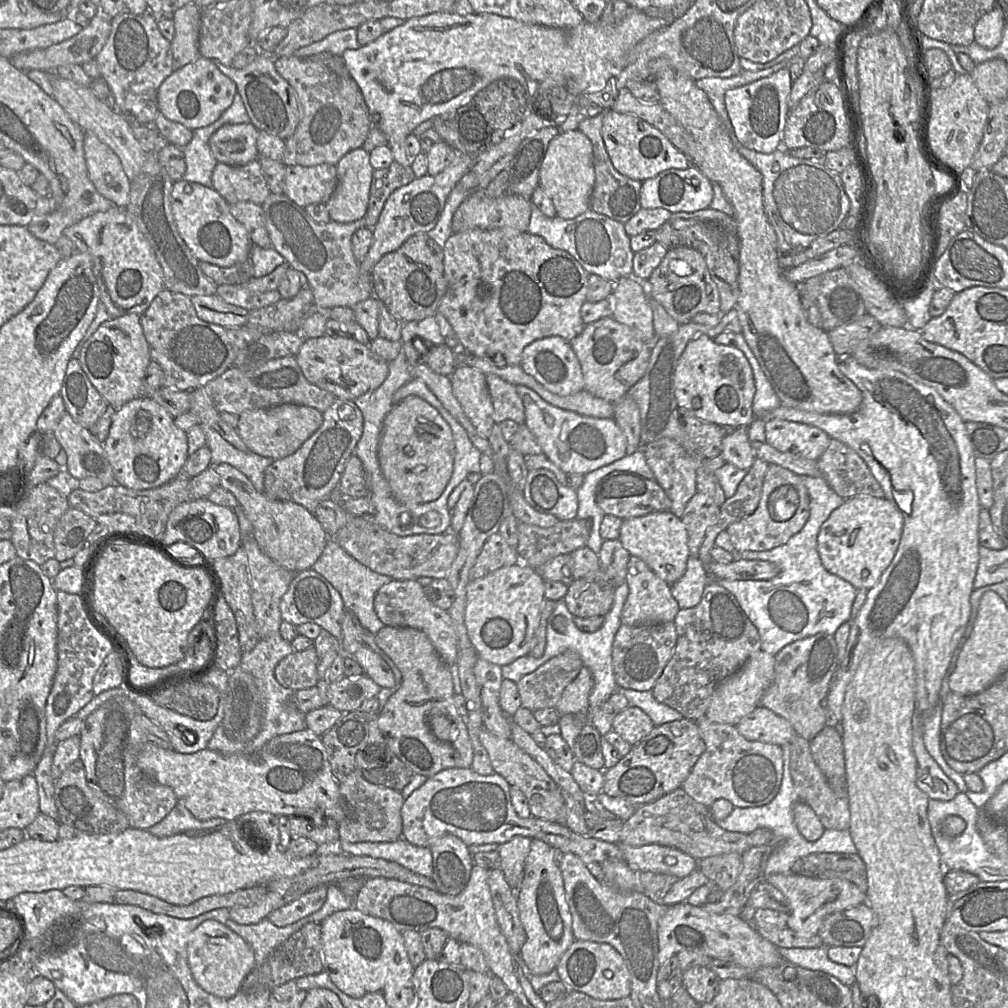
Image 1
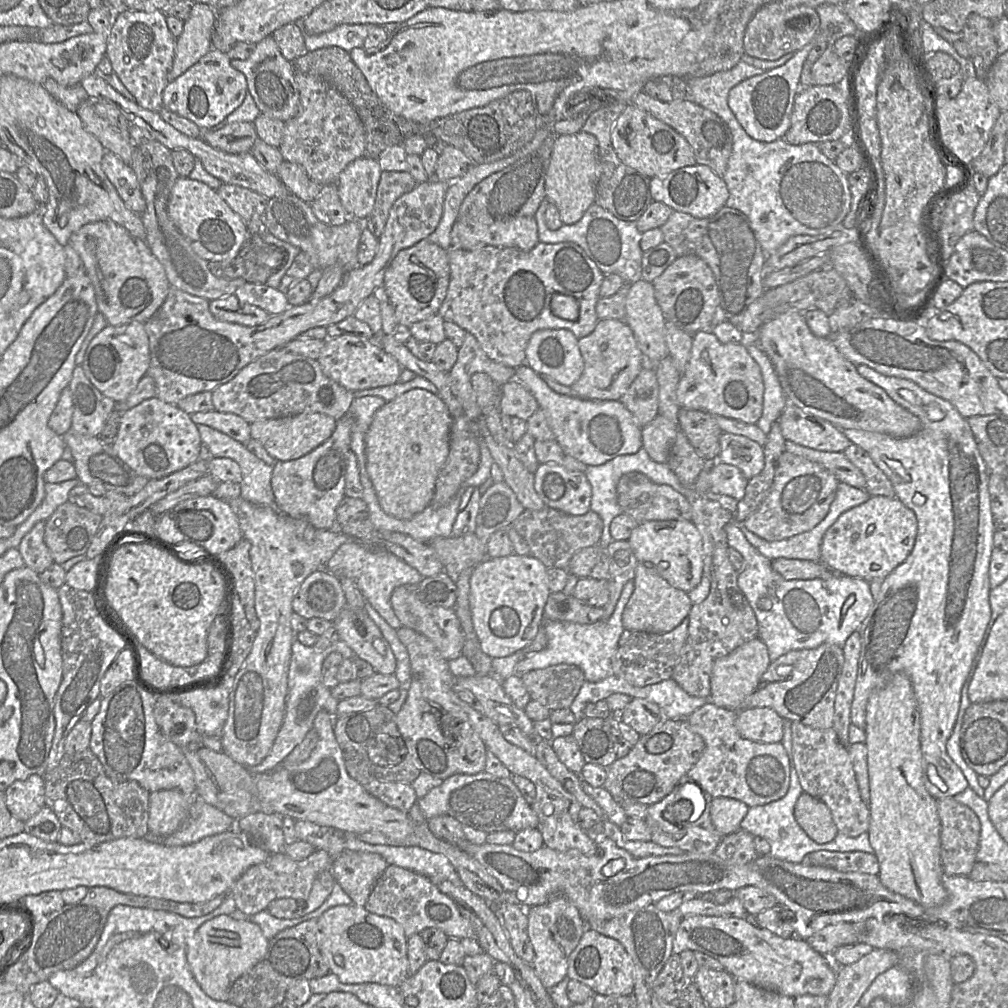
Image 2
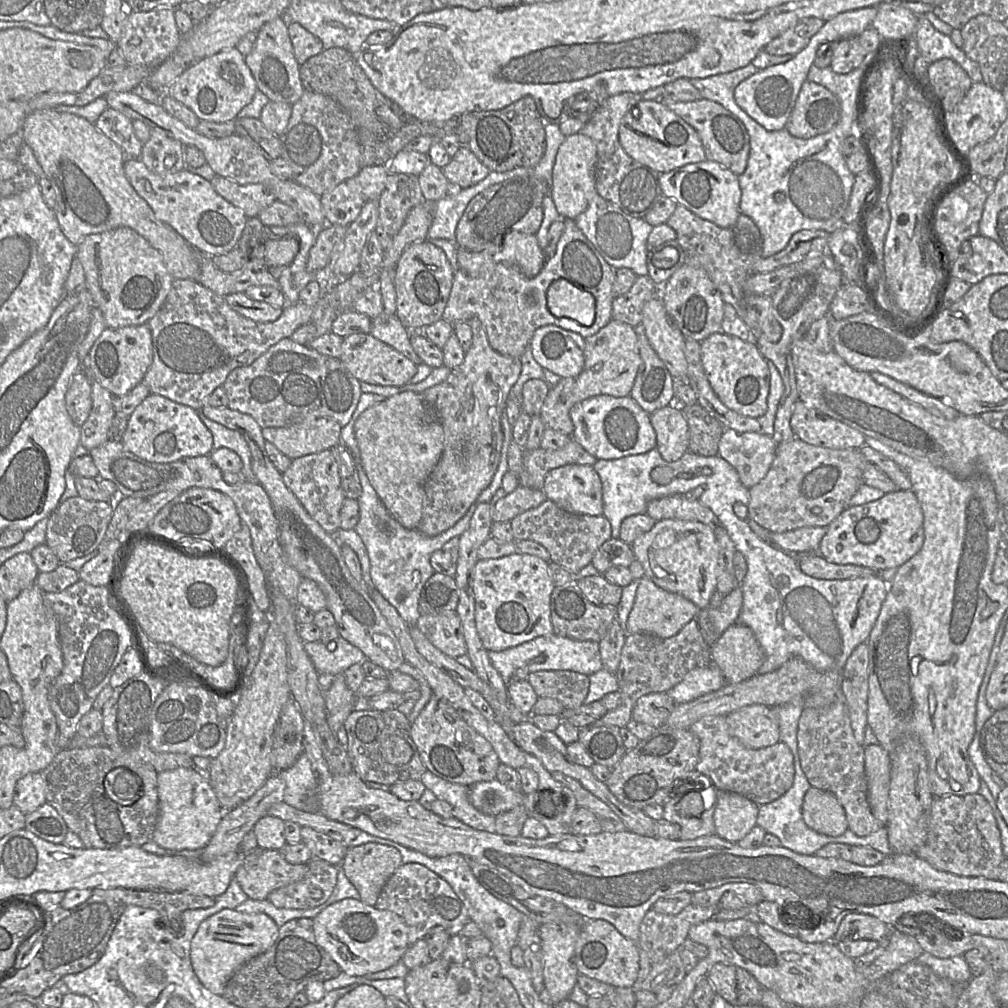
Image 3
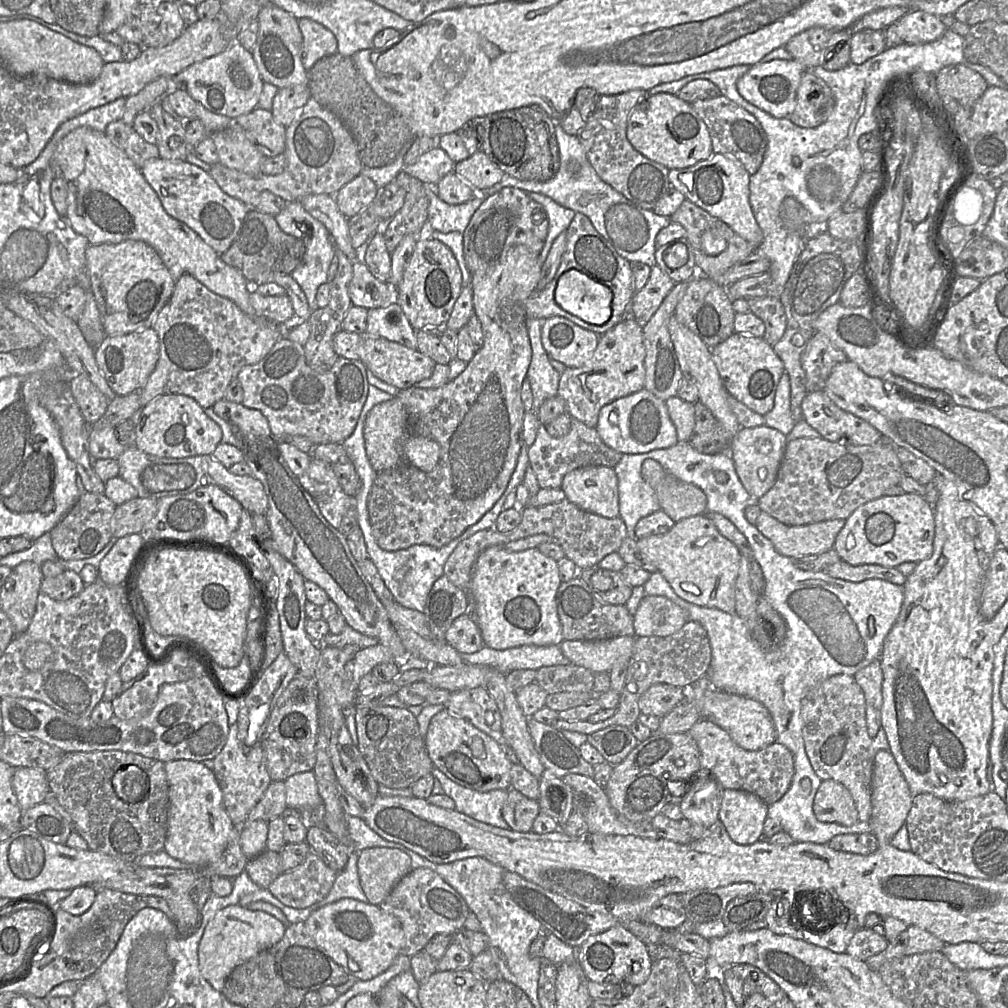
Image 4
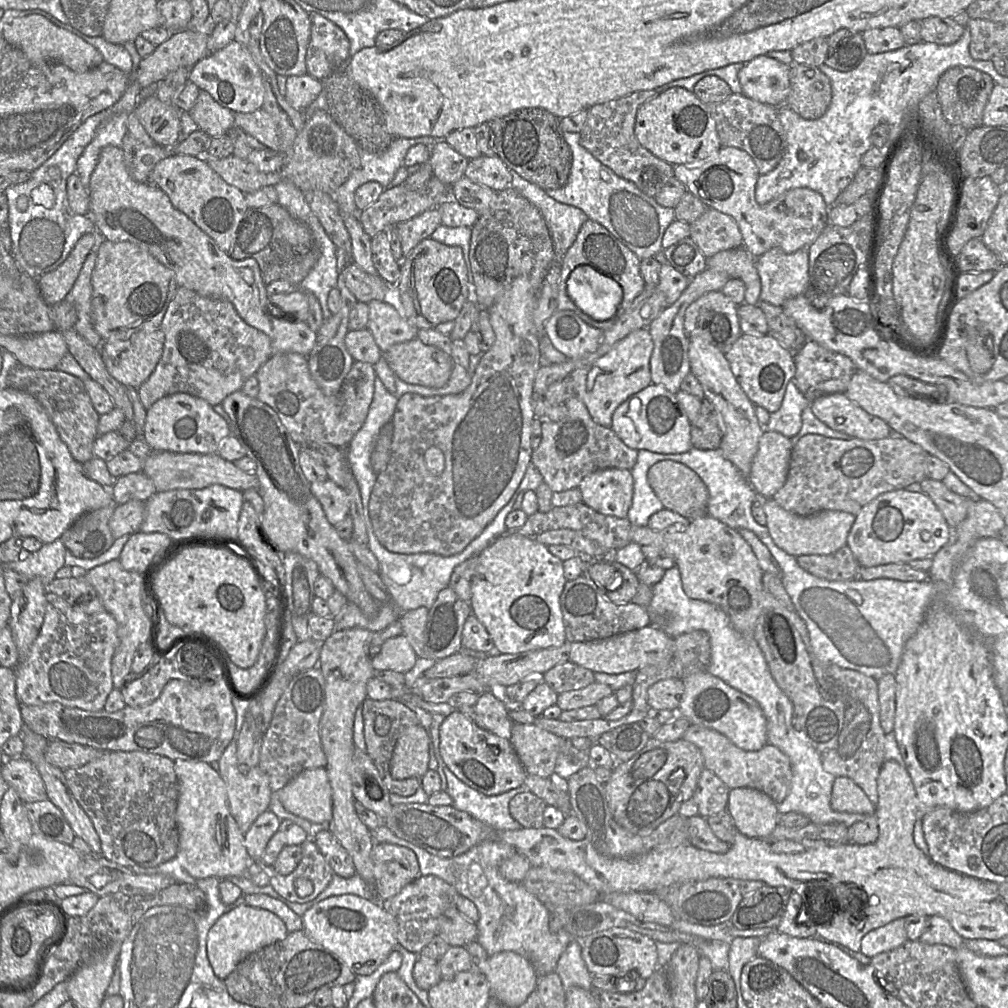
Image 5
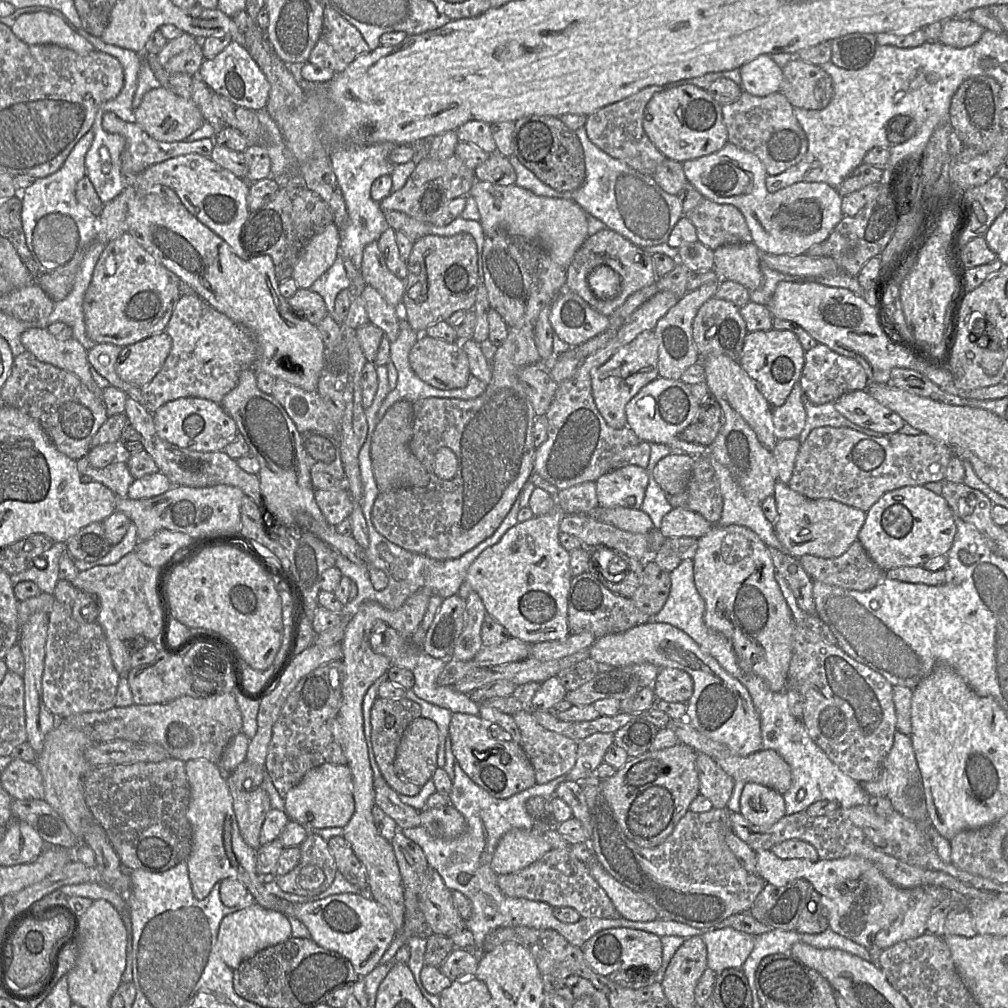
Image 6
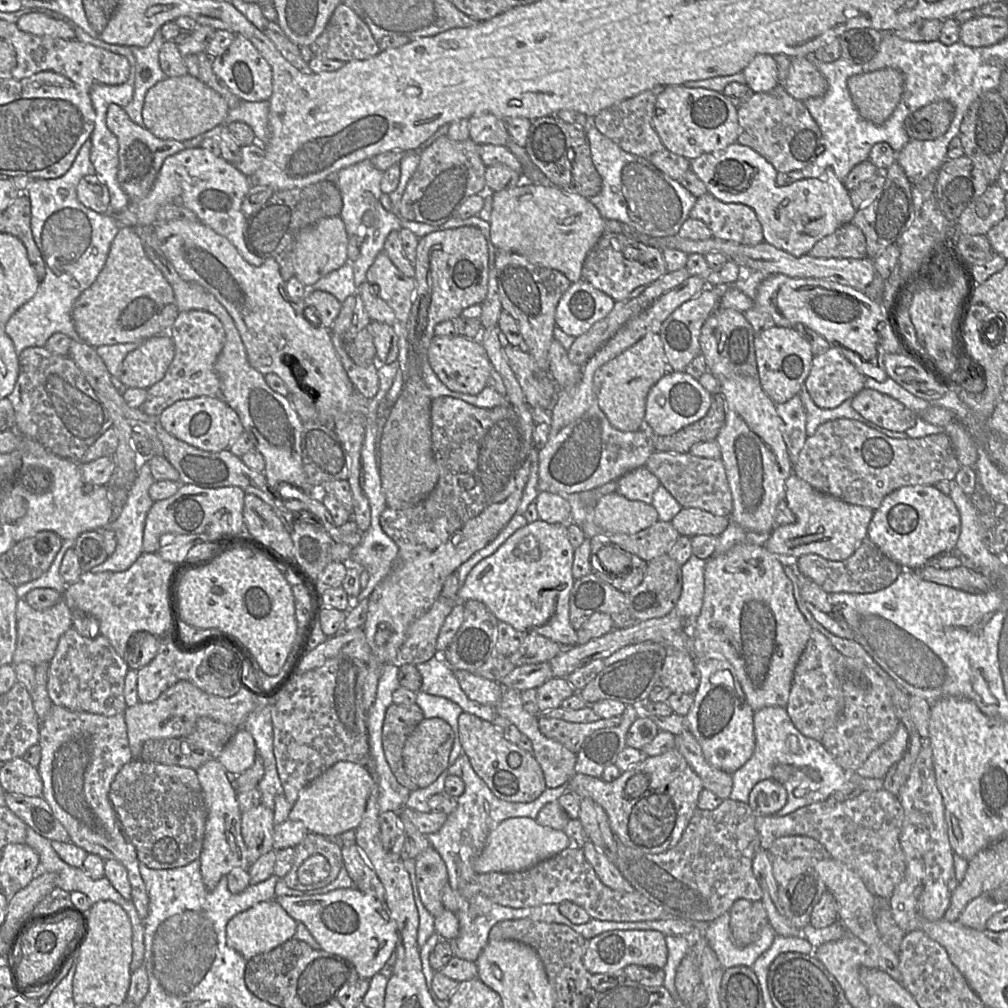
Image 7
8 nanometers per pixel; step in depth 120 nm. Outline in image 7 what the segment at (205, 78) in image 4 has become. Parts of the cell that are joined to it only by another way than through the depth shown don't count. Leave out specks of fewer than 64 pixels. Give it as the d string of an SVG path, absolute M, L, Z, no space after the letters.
M236 35L233 43L212 61L214 73L227 89L243 101L267 101L273 92L272 69L255 46L244 36Z

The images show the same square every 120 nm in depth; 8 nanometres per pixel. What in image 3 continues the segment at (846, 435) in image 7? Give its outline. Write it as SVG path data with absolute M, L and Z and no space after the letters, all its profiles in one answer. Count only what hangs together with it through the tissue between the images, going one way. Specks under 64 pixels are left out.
M799 438L778 445L766 476L750 488L749 518L769 532L803 527L828 527L844 510L859 487L867 459L857 448L831 449Z

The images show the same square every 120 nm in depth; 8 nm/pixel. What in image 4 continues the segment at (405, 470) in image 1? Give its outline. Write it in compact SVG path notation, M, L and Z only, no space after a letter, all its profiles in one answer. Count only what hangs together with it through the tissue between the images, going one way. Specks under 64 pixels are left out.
M396 397L379 403L370 410L366 416L363 436L367 458L377 473L394 467L401 461L424 472L431 472L440 460L440 446L436 441L408 431L407 412Z

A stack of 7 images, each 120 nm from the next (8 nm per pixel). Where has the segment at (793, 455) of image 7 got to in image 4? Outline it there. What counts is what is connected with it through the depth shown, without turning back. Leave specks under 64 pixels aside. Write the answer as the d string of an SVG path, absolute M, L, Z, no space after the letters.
M785 371L777 385L773 408L764 415L764 420L764 425L779 430L785 436L796 424L790 410L790 381Z

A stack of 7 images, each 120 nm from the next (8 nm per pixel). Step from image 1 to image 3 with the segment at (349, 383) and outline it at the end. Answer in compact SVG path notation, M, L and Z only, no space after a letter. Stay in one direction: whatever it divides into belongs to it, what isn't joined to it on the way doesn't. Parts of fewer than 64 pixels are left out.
M352 334L343 338L339 360L360 383L379 386L406 385L418 369L418 365L370 334Z

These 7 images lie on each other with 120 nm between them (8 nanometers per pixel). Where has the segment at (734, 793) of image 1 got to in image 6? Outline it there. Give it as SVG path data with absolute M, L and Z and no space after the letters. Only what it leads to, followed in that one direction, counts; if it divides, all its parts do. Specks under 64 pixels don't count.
M670 719L666 728L672 729L679 742L690 746L696 752L701 752L710 756L734 781L746 781L758 783L767 786L780 794L784 794L792 784L792 771L789 764L780 754L772 749L762 749L748 756L739 756L732 752L726 745L716 742L694 727L692 727L686 719L673 720Z

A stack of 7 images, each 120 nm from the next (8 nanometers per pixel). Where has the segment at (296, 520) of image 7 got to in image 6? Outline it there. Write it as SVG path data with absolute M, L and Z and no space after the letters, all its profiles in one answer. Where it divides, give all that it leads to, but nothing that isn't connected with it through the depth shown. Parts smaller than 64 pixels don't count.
M128 396L126 399L124 413L128 418L129 424L141 435L143 449L153 458L159 472L169 479L172 486L210 487L219 484L235 486L244 495L251 498L260 509L263 508L268 521L274 524L272 514L263 505L259 478L256 474L245 472L238 466L236 460L230 458L223 450L210 452L194 451L180 448L162 439L156 433L153 414L132 396Z

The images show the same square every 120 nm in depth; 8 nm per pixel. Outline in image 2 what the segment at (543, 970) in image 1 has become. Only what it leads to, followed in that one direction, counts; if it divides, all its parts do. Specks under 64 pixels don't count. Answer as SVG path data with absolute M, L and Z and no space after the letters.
M558 895L542 905L526 910L528 917L528 937L535 957L532 967L546 989L550 989L567 977L568 959L584 931L585 922L577 908L564 896Z

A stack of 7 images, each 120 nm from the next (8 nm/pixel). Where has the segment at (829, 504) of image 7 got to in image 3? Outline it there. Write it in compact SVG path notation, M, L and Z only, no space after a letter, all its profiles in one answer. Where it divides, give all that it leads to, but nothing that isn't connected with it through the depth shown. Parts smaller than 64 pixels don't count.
M803 527L770 533L769 542L787 553L817 553L827 527Z

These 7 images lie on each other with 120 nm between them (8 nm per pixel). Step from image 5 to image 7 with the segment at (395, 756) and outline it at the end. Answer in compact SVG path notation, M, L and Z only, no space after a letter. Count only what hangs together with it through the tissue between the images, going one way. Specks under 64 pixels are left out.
M424 718L412 731L403 747L404 768L409 777L419 786L425 788L449 767L449 757L454 743L451 726L442 718Z

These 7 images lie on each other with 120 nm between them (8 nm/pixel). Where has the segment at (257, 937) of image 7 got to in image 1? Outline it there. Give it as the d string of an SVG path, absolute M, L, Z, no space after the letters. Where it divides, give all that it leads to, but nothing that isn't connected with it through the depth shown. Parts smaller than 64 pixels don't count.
M214 920L201 923L187 942L187 960L195 982L207 993L222 999L235 996L255 967L250 945L226 925Z

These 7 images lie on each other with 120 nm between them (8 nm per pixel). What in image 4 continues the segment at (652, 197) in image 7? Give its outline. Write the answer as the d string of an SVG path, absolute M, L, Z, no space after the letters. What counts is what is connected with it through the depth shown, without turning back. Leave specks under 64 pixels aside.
M555 122L555 133L559 147L560 168L553 178L540 182L520 180L505 174L500 182L485 189L486 196L506 186L546 195L561 206L587 216L595 229L614 246L620 256L630 263L641 262L652 268L656 265L656 236L662 228L671 223L671 218L641 208L604 182L589 162L577 135L567 134L557 122Z

